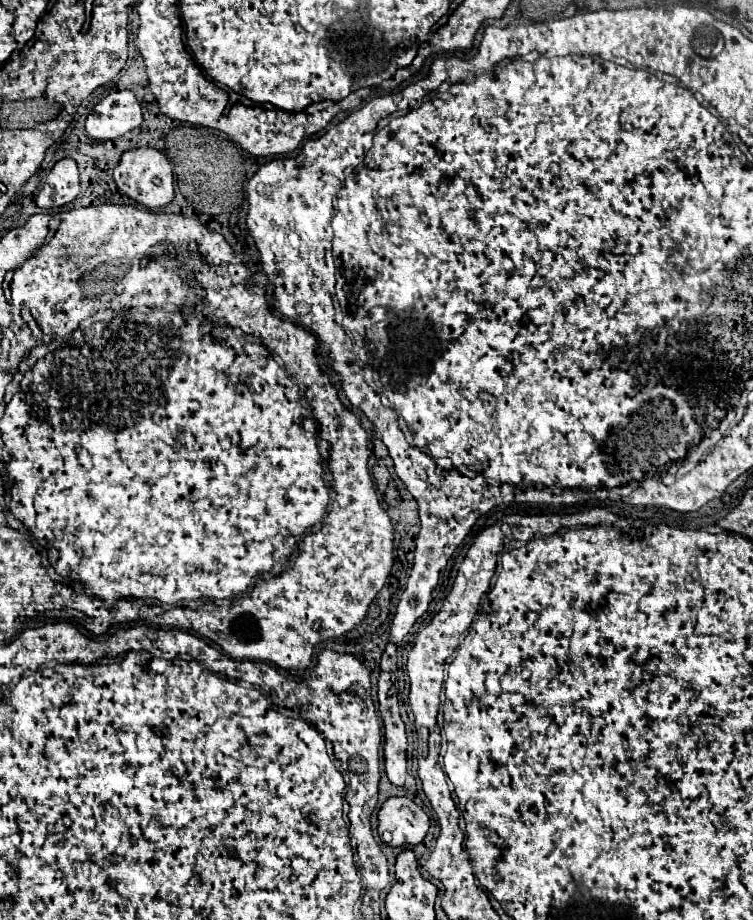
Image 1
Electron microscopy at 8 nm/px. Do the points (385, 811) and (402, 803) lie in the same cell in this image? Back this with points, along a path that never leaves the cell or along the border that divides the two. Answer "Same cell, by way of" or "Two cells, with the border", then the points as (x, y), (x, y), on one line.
Same cell, by way of (393, 805)

